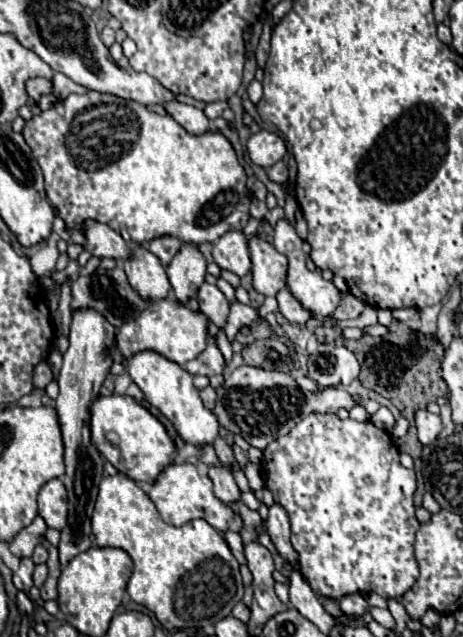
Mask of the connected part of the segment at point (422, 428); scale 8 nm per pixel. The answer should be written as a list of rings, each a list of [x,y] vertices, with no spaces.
[[[418,410],[416,412],[416,430],[418,430],[418,440],[422,444],[430,444],[436,440],[436,436],[442,430],[440,424],[440,416],[438,414],[430,414],[428,410]]]

